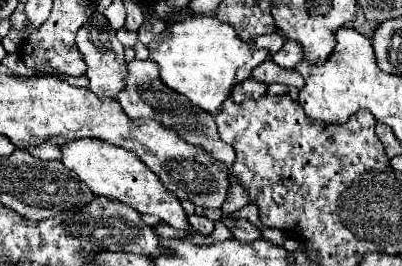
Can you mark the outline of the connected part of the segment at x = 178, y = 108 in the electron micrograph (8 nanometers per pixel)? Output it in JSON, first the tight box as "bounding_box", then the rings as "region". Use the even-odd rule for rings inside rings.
{"bounding_box":[118,60,236,168],"region":[[[132,60],[128,62],[128,74],[126,74],[126,86],[124,92],[118,94],[118,102],[122,104],[122,110],[130,116],[130,118],[150,118],[150,120],[160,120],[164,126],[174,128],[176,134],[180,138],[184,138],[190,144],[198,144],[202,146],[206,152],[210,152],[216,160],[224,162],[228,168],[232,168],[232,162],[236,158],[232,146],[228,146],[226,142],[220,140],[218,130],[216,130],[216,122],[214,116],[208,114],[206,110],[200,110],[198,106],[194,106],[192,102],[188,102],[188,98],[176,94],[174,90],[170,90],[168,86],[164,86],[158,78],[158,66],[152,60]]]}

